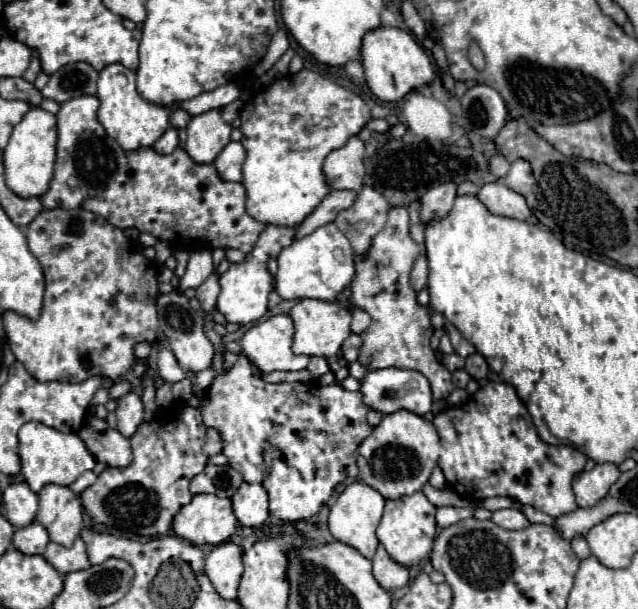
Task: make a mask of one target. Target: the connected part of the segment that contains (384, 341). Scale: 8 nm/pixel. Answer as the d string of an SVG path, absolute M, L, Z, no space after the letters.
M391 207L387 223L377 237L373 237L369 253L357 261L357 277L351 285L349 303L365 309L371 315L371 325L361 333L363 345L359 349L359 363L369 371L383 367L413 369L429 379L433 399L447 399L453 391L451 373L437 359L429 345L433 327L427 309L417 303L417 293L409 283L409 273L419 257L421 247L409 237L409 213L405 207Z

